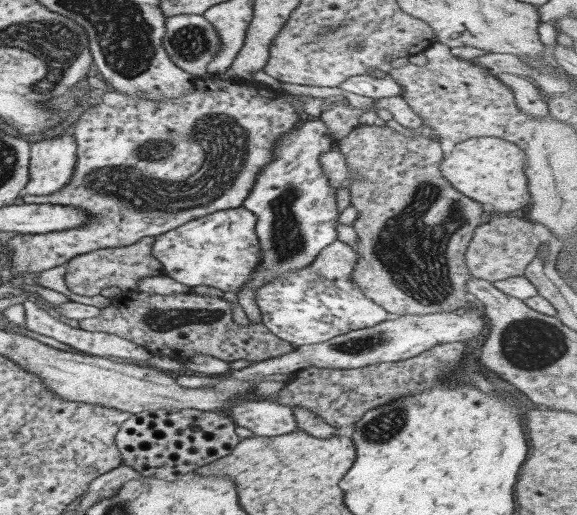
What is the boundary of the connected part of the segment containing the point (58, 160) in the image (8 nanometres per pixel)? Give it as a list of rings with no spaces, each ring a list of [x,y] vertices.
[[[67,131],[29,144],[28,180],[21,194],[52,194],[69,182],[77,146],[74,137]]]

